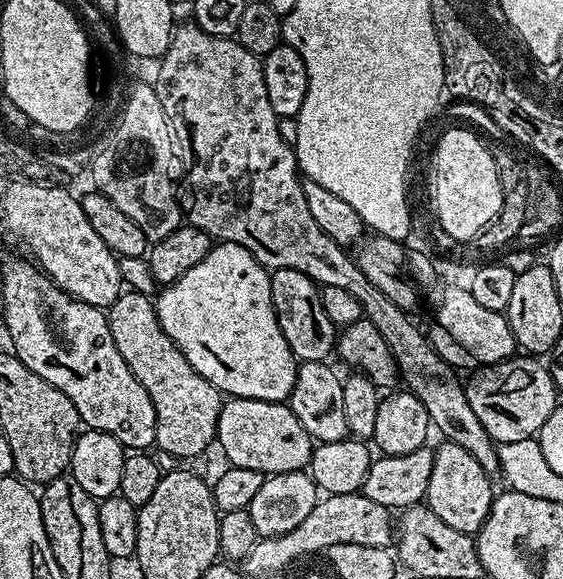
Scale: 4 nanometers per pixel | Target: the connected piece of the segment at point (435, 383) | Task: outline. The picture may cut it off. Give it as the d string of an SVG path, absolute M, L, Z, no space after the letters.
M189 20L186 26L178 25L173 32L173 39L164 56L159 60L161 66L157 70L155 89L159 96L159 104L163 104L163 112L169 118L170 127L179 143L180 153L189 161L189 194L193 203L187 206L188 225L199 228L209 235L210 239L223 242L234 242L251 252L255 260L259 260L266 268L295 268L303 272L318 287L344 288L351 292L355 300L359 300L361 313L387 340L391 348L391 356L395 356L397 373L400 381L405 382L404 389L423 403L427 408L432 429L437 430L446 442L459 444L459 448L467 448L475 460L491 476L501 469L497 455L498 443L479 424L479 416L471 412L471 404L465 395L463 382L457 379L458 371L449 366L435 352L430 344L426 331L420 330L412 322L410 315L395 300L383 296L367 276L358 268L356 261L347 255L346 247L337 243L331 235L323 232L315 217L311 216L304 196L302 175L297 164L297 152L292 145L285 143L281 135L277 113L271 108L271 100L267 100L267 83L263 80L262 59L258 55L247 52L236 37L220 38L211 32L203 32L197 23Z

